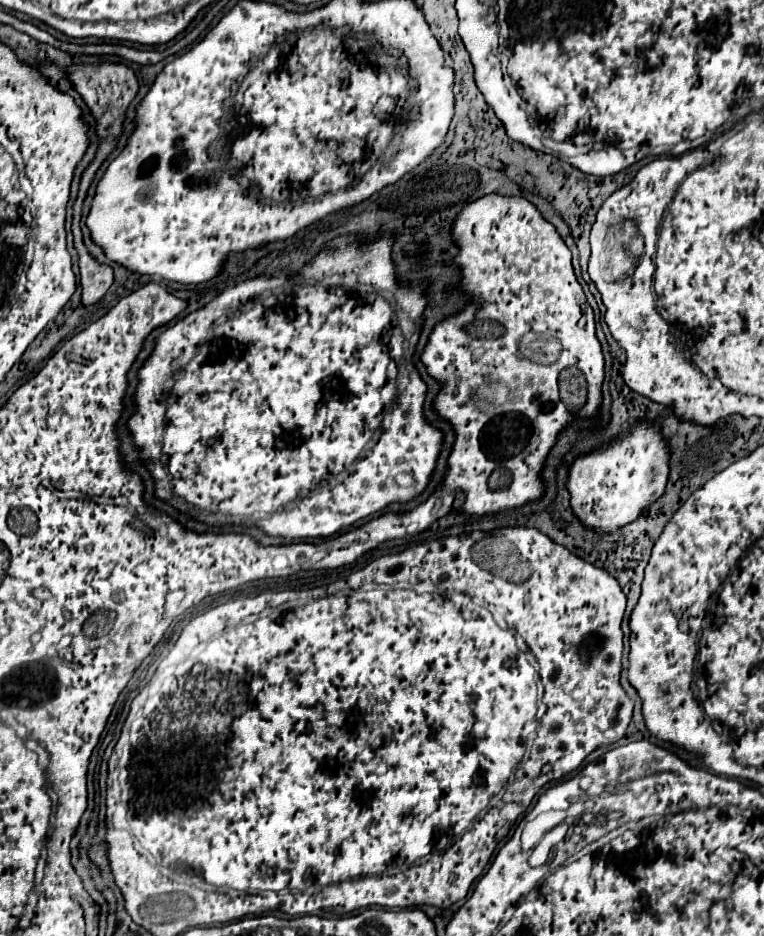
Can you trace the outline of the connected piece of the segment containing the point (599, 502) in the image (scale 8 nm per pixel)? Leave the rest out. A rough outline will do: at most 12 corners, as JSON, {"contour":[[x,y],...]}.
{"contour":[[660,427],[578,457],[568,491],[588,527],[612,533],[668,481]]}

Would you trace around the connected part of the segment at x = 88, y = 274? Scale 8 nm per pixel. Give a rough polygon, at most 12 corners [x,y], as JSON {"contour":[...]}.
{"contour":[[74,209],[74,245],[80,255],[82,303],[96,303],[114,283],[114,269],[84,247]]}

